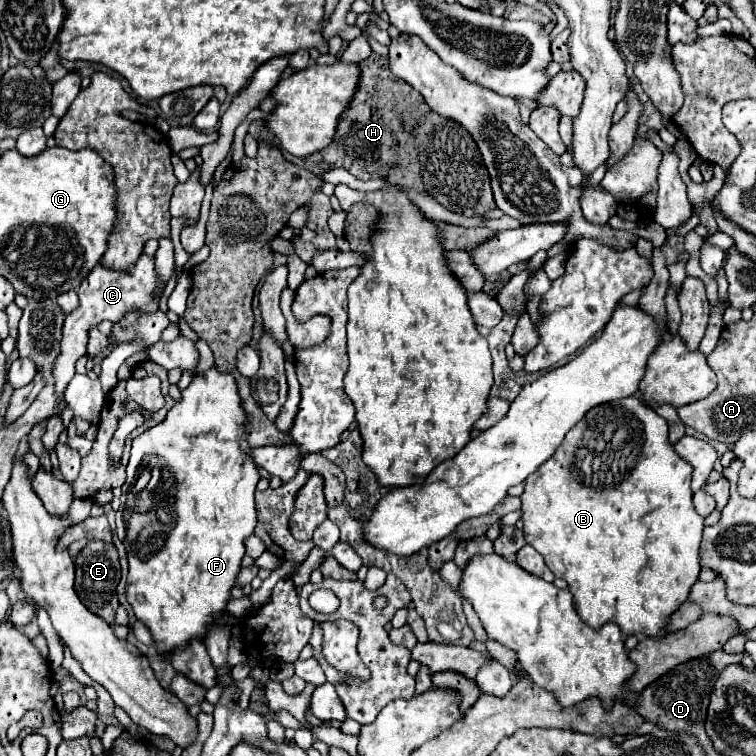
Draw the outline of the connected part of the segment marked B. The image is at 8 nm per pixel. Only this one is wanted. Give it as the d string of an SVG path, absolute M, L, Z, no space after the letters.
M635 395L619 399L619 401L603 403L603 405L593 407L591 411L587 411L585 419L579 421L565 435L563 443L559 445L559 451L555 451L555 455L551 455L551 459L547 459L547 463L543 463L543 467L537 467L537 471L527 477L527 485L525 485L525 491L521 495L521 501L523 501L521 521L523 521L525 541L535 551L539 551L543 555L545 565L553 571L555 577L561 577L561 579L567 581L569 591L573 593L573 601L575 601L575 609L577 609L579 617L593 629L599 629L605 623L617 623L625 637L645 633L647 637L661 639L661 637L667 635L665 627L669 623L669 617L689 597L689 591L699 577L699 571L701 571L699 543L702 540L703 517L693 507L693 493L691 493L691 487L689 487L693 467L687 465L687 461L683 461L675 453L673 445L669 443L667 431L669 431L667 421L663 417L659 417L643 401L639 401L639 397L635 397Z

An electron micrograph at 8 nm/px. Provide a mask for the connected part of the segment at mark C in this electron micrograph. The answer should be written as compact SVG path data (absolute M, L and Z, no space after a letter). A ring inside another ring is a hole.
M141 255L131 269L117 271L109 269L103 263L97 263L89 275L79 285L79 307L71 311L71 315L65 317L63 325L63 341L61 341L61 355L55 363L53 375L55 375L55 391L61 395L67 387L67 383L75 375L75 361L85 355L89 329L97 327L101 321L117 323L125 313L129 311L141 311L141 313L155 313L159 309L159 289L163 287L163 281L155 275L155 259L151 255Z

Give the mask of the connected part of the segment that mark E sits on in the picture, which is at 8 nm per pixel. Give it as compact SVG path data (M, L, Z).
M89 541L75 557L75 591L79 595L79 599L85 603L87 609L91 609L91 613L99 615L101 619L105 619L109 625L113 623L115 617L115 609L119 607L117 603L117 583L121 577L121 569L119 569L119 557L117 557L117 549L115 545L103 543L103 541Z

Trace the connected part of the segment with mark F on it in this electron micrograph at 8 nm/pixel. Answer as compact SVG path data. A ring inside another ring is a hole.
M211 367L205 373L195 375L191 385L181 391L183 399L175 403L175 407L167 413L167 419L161 421L159 425L147 429L139 437L133 439L131 447L131 457L127 463L127 481L123 485L123 495L121 495L121 507L117 511L117 537L123 541L127 549L127 559L129 559L129 575L127 575L127 601L133 607L135 617L151 631L151 637L155 641L157 653L163 657L169 657L175 653L175 649L187 647L189 641L199 639L205 641L209 629L213 625L225 625L229 619L227 613L227 603L231 599L231 589L237 585L237 573L241 569L241 559L245 555L245 545L243 539L249 537L255 529L257 523L257 511L255 511L255 487L259 481L259 471L257 465L251 461L249 453L243 449L245 441L245 423L247 415L243 413L241 399L237 395L237 385L231 375L221 375L215 367Z

